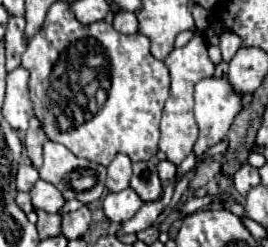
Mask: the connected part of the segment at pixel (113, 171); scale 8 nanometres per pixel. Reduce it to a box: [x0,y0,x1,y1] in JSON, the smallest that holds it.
[108,155,132,191]

